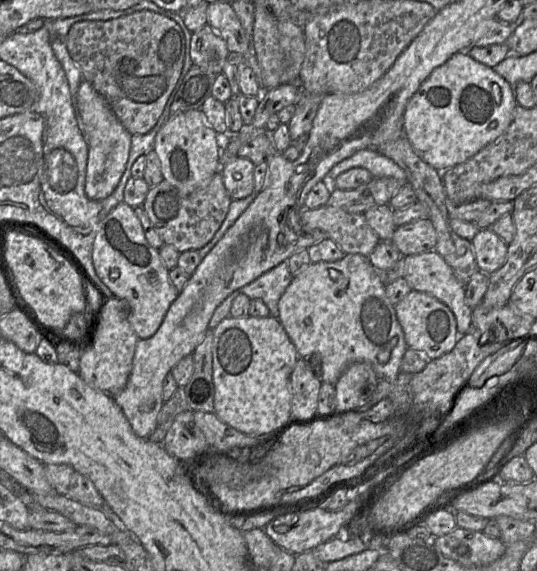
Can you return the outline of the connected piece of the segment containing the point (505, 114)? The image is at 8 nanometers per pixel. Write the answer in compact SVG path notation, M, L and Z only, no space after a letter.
M467 51L457 52L437 67L407 103L404 132L417 154L443 172L474 156L508 129L517 106L514 89L492 68L474 60Z

